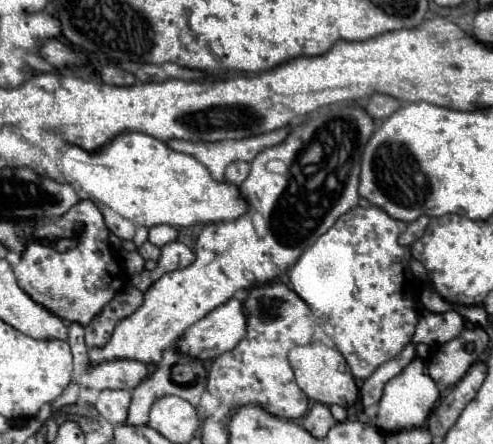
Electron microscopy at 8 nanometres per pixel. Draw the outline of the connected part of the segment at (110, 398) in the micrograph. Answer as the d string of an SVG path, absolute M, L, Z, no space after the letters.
M101 391L99 401L95 403L99 415L107 419L111 425L121 425L127 419L127 407L131 403L131 391Z

